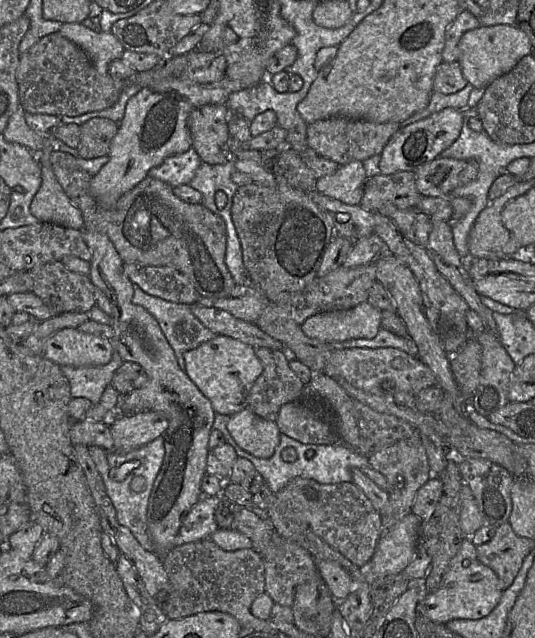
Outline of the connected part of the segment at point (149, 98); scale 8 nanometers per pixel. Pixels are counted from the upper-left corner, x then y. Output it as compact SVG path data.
M165 78L160 82L154 82L150 84L148 87L141 88L134 96L132 96L126 105L125 113L123 119L118 124L118 130L116 135L114 136L109 151L109 159L108 162L99 170L97 174L92 176L90 182L90 190L95 198L95 200L102 205L103 207L110 207L116 203L116 201L126 192L135 187L139 182L141 182L148 174L148 172L158 165L160 165L167 157L181 154L188 151L192 147L192 139L191 134L187 125L188 117L190 113L197 107L207 105L207 104L226 104L230 94L232 92L224 89L224 88L206 88L202 85L196 84L192 81L186 79L176 79L176 78Z

